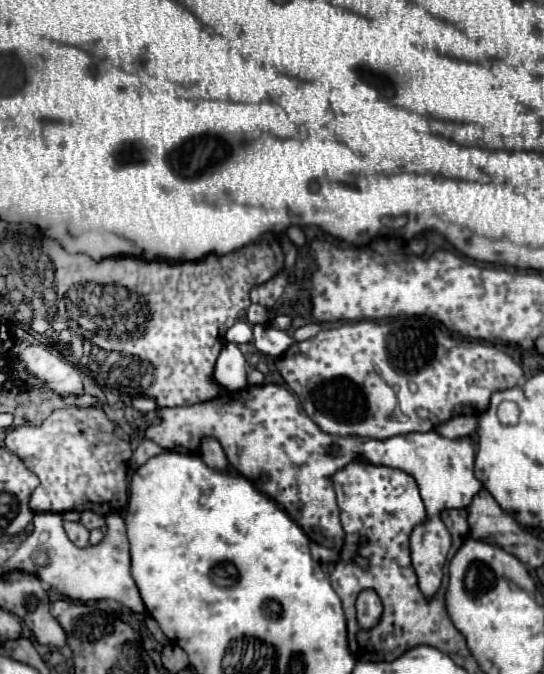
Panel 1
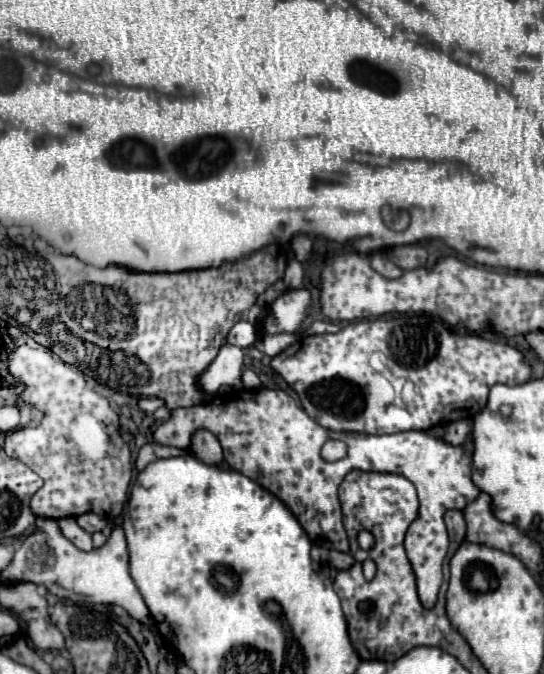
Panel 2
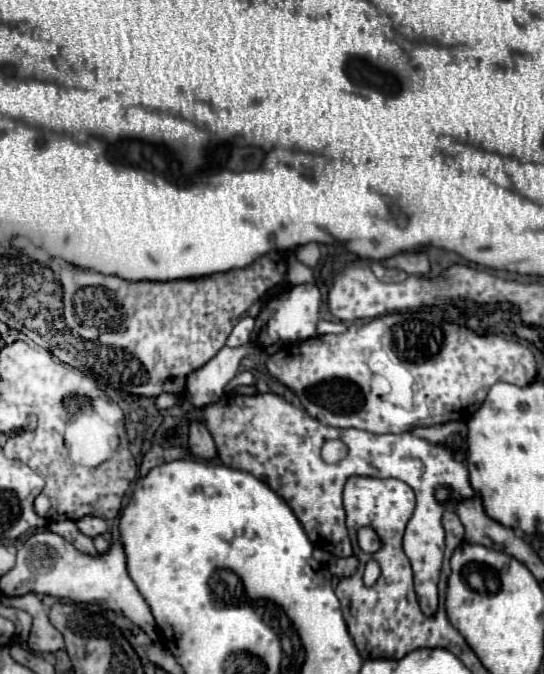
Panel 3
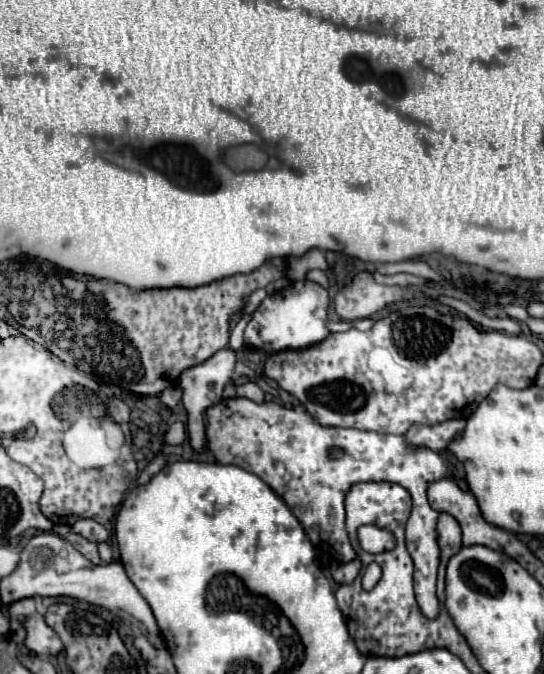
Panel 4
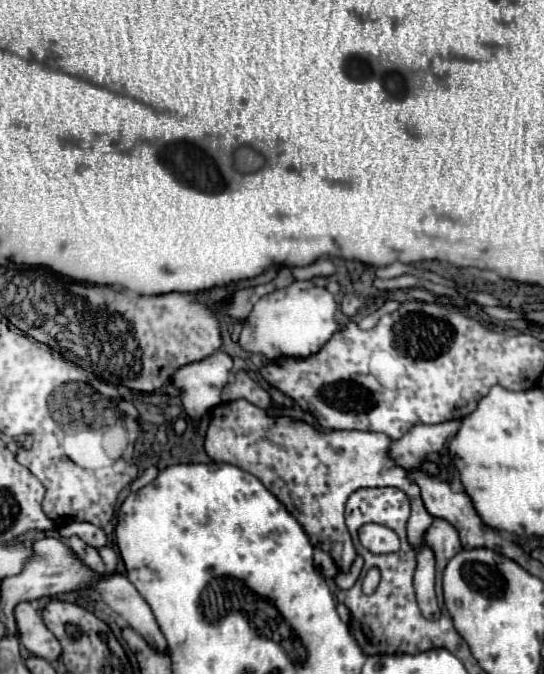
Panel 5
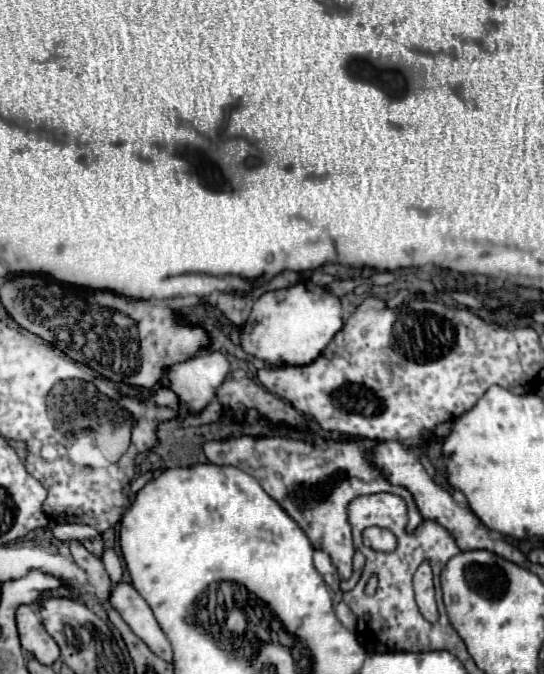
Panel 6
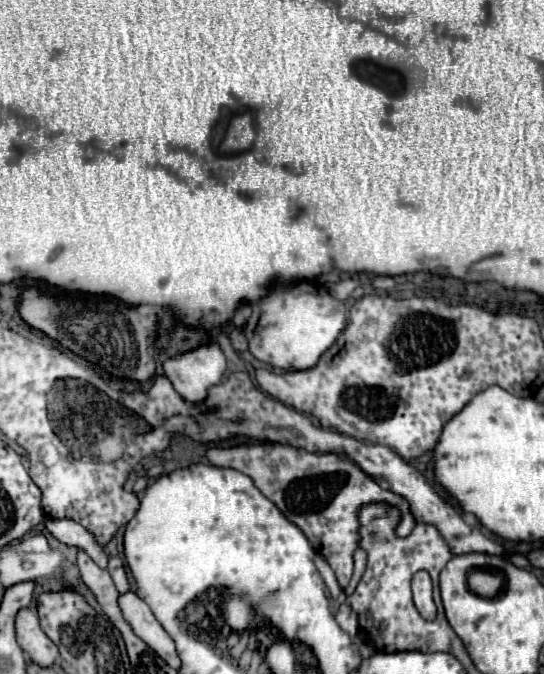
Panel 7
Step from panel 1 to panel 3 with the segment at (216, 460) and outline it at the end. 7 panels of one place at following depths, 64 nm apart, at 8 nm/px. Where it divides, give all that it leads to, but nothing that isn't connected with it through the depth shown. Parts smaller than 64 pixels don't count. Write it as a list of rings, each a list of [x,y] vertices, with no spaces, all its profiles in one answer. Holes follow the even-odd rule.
[[[190,422],[190,436],[188,436],[188,448],[194,456],[210,460],[218,454],[214,438],[210,436],[210,432],[206,430],[206,426],[202,422]]]

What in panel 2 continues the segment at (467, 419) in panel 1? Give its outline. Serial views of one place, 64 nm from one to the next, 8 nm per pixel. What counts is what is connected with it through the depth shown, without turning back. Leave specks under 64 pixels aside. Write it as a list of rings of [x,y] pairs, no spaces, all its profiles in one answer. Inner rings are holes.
[[[456,420],[456,422],[450,422],[446,424],[446,434],[444,434],[444,440],[454,444],[454,446],[460,446],[464,444],[468,432],[472,430],[472,420]]]

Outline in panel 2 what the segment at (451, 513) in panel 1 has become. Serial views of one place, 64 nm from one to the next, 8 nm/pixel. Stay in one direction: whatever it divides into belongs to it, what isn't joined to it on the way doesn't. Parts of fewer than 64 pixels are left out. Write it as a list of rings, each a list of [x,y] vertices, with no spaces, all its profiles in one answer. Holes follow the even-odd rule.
[[[448,510],[446,512],[446,526],[448,526],[448,534],[450,534],[450,544],[460,546],[466,536],[466,522],[464,522],[462,510]]]

